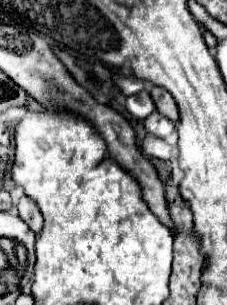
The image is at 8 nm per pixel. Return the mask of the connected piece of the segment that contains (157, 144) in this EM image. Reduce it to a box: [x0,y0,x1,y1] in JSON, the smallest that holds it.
[142,135,172,161]

